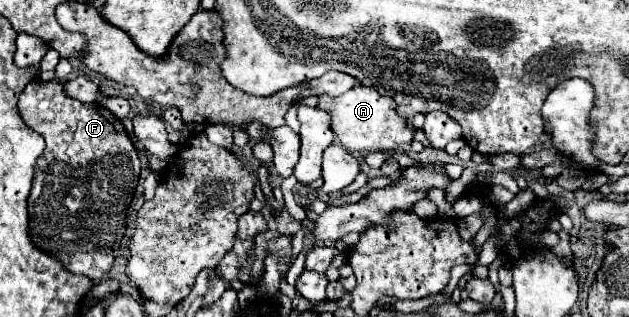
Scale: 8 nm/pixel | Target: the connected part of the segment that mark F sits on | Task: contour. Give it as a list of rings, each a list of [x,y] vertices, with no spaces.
[[[30,81],[20,95],[18,109],[24,123],[38,131],[46,141],[46,151],[36,163],[36,175],[28,197],[32,239],[40,249],[60,259],[68,271],[86,275],[94,281],[106,279],[118,255],[120,241],[126,231],[126,211],[140,179],[140,157],[128,131],[106,107],[86,105],[68,97],[64,83],[60,81]]]

